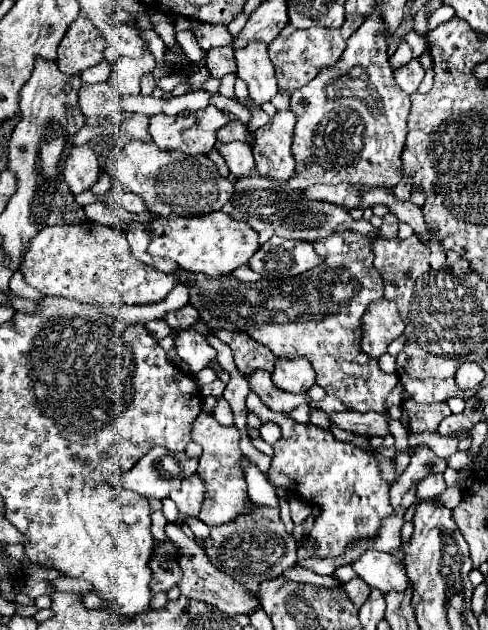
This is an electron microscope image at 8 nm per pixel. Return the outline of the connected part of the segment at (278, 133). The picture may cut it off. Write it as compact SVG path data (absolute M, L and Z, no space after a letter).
M277 111L271 123L255 131L253 157L257 171L275 181L287 183L295 173L291 155L291 139L295 129L295 115L291 111Z

